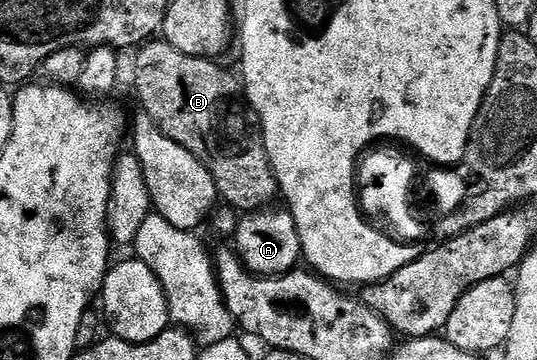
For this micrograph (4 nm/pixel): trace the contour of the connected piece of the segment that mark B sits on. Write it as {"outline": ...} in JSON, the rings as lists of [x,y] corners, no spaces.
{"outline":[[[148,41],[138,48],[139,56],[135,59],[135,91],[143,102],[142,110],[165,132],[170,139],[177,141],[193,157],[207,166],[215,182],[215,189],[220,200],[240,207],[240,212],[250,213],[271,203],[280,194],[279,182],[271,168],[267,150],[263,144],[263,132],[256,120],[249,114],[249,104],[240,80],[235,79],[214,59],[193,57],[181,53],[165,41]]]}

